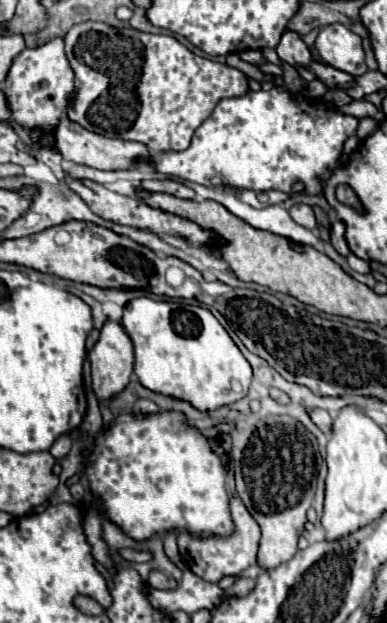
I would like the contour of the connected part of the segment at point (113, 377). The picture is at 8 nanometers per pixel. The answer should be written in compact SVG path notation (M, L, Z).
M105 320L89 360L93 392L99 400L107 400L127 386L133 372L133 342L121 322Z

